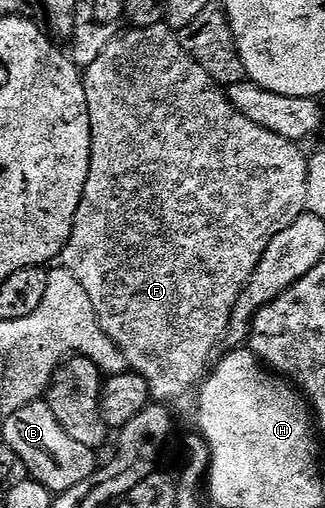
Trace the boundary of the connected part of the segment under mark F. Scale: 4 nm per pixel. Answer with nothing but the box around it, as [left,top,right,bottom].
[59,21,308,404]

